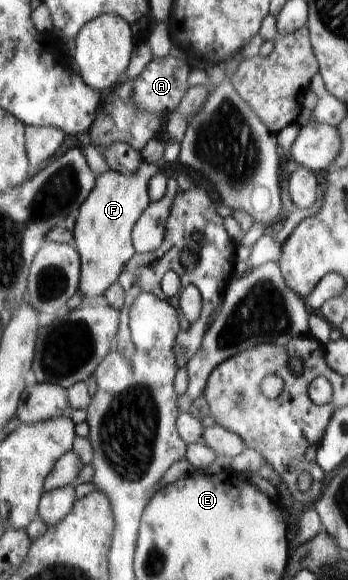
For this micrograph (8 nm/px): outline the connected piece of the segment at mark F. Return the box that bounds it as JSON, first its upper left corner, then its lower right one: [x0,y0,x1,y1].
[72,161,165,298]

